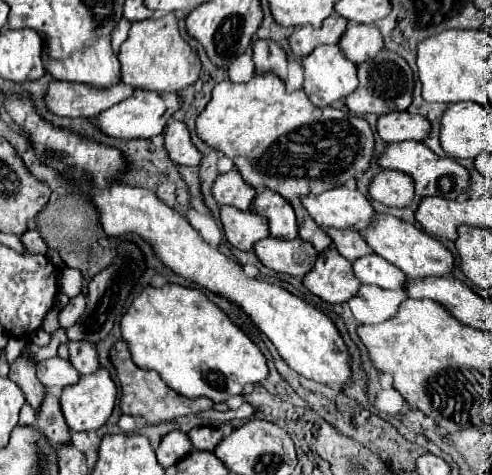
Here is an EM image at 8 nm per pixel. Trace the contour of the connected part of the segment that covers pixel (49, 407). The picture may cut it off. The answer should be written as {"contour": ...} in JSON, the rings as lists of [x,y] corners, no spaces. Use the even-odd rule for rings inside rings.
{"contour":[[[46,391],[44,403],[38,409],[38,423],[36,429],[48,437],[48,443],[60,445],[70,441],[70,431],[64,421],[64,415],[60,411],[60,397],[54,395],[52,391]]]}

